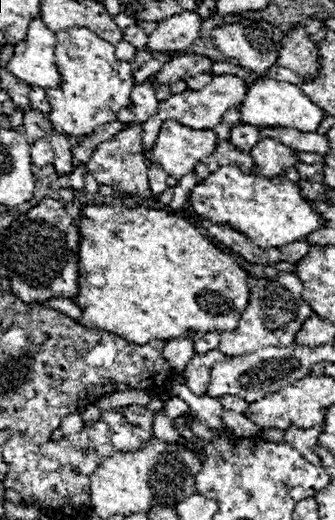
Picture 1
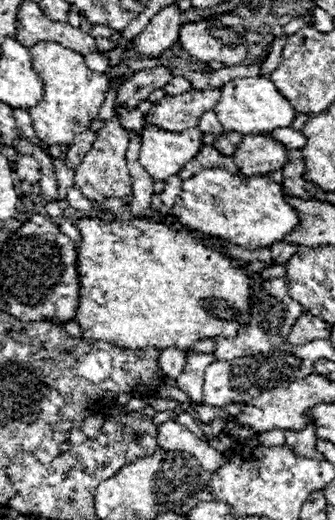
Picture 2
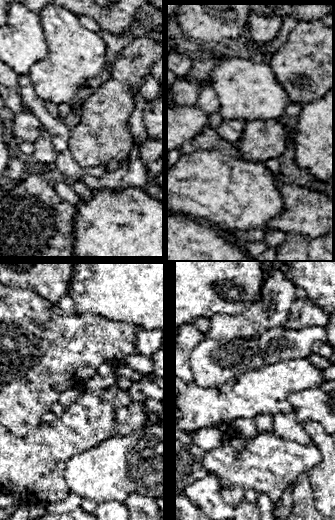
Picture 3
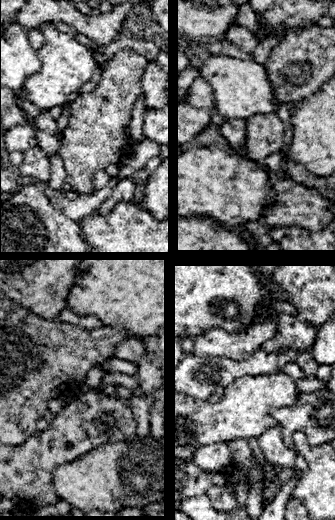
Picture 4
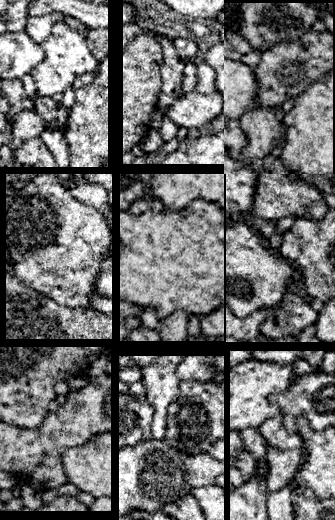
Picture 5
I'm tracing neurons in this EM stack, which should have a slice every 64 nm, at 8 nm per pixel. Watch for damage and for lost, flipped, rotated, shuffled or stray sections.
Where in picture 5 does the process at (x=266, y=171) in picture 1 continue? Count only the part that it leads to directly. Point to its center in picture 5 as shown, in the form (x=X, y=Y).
(x=262, y=128)

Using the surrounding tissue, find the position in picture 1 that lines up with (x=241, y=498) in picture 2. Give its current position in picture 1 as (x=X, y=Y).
(x=235, y=497)

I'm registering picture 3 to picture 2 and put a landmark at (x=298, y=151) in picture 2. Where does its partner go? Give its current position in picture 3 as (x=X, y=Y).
(x=295, y=138)

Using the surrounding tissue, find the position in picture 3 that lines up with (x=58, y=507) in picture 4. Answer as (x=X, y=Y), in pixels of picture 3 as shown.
(x=66, y=501)

